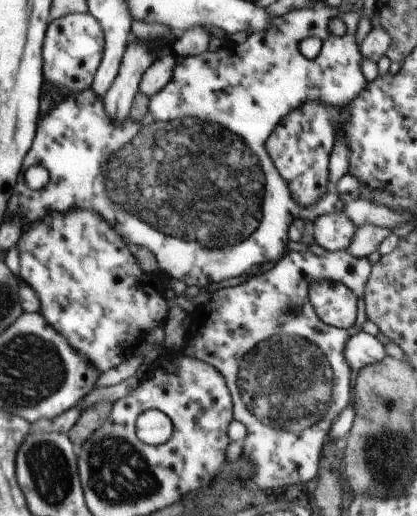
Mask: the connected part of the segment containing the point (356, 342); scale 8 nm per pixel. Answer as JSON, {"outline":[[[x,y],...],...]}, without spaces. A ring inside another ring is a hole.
{"outline":[[[361,330],[345,343],[344,355],[353,374],[356,374],[363,367],[381,362],[387,352],[376,336]]]}

